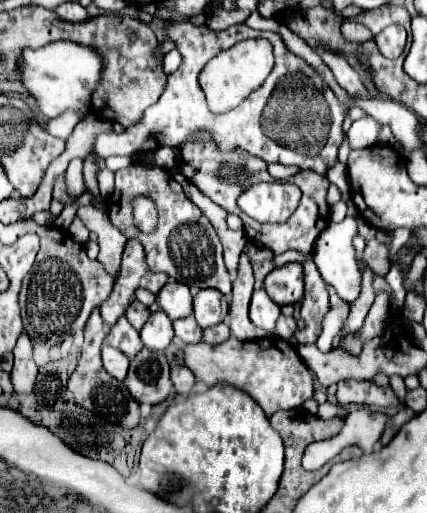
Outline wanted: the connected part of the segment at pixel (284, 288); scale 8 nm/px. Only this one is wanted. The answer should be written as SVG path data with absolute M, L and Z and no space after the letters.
M287 263L273 269L263 283L263 289L277 305L293 305L303 297L301 263Z

